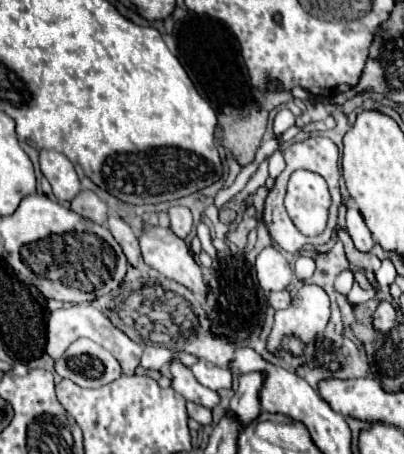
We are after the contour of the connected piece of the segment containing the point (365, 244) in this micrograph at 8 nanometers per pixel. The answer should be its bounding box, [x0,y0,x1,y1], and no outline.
[346,205,374,253]

